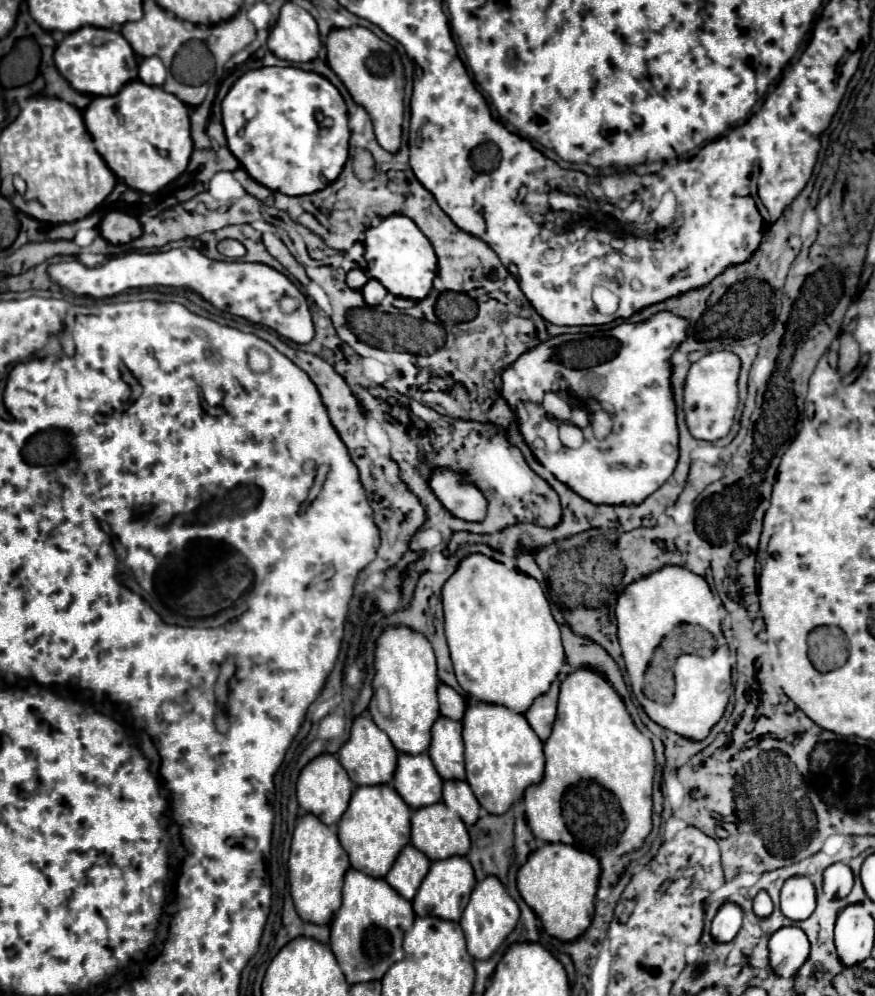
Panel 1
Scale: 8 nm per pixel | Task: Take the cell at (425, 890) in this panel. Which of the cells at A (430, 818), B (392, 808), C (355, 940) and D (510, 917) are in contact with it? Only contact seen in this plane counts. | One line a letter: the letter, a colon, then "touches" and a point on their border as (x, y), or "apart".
A: touches (448, 856)
B: apart
C: touches (413, 909)
D: touches (467, 901)

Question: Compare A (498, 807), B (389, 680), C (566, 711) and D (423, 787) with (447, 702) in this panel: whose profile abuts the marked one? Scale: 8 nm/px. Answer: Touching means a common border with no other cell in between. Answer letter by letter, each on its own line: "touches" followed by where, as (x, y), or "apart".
A: touches (464, 710)
B: touches (437, 699)
C: apart
D: apart

